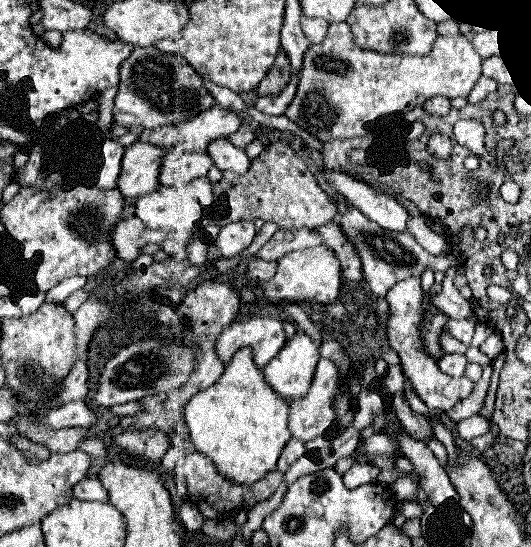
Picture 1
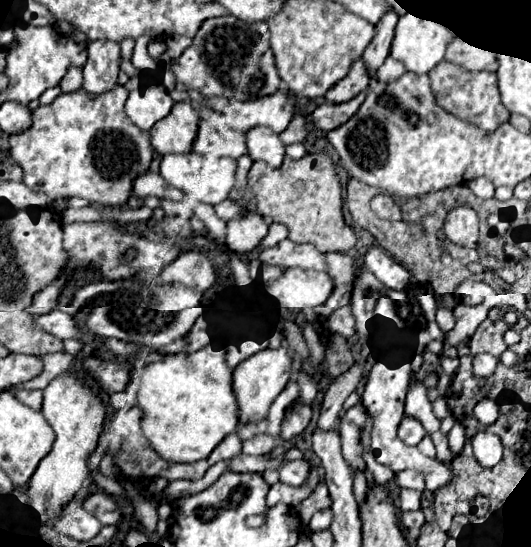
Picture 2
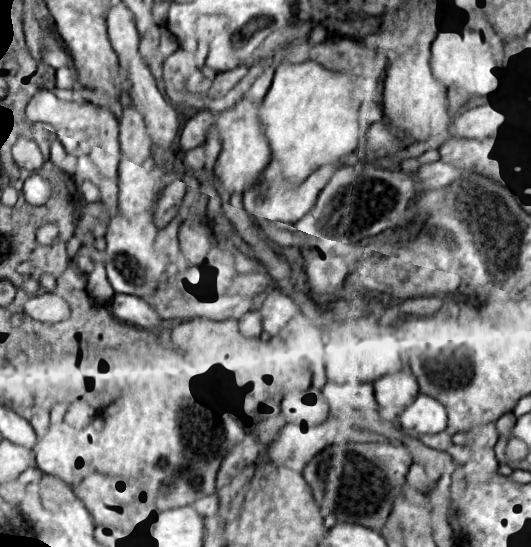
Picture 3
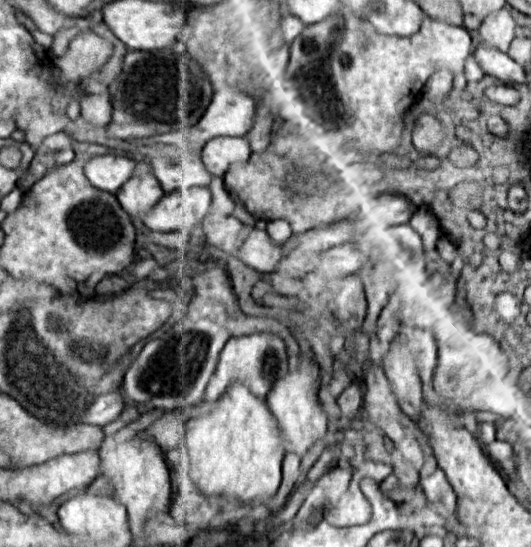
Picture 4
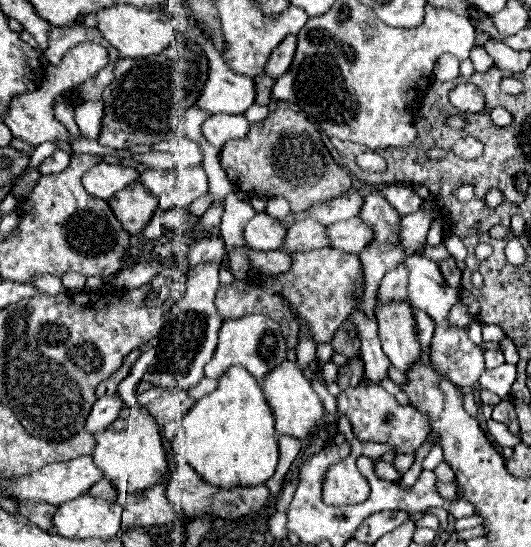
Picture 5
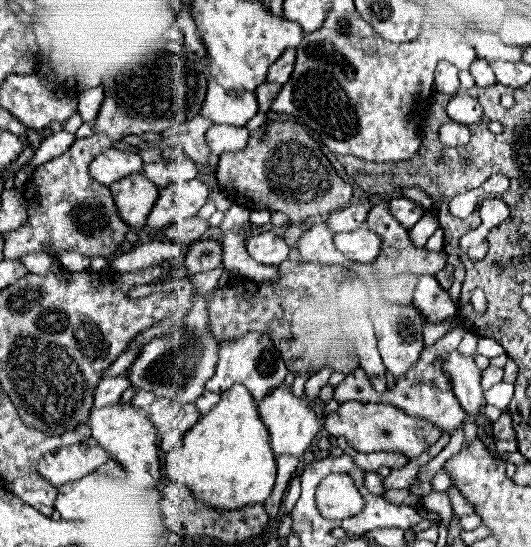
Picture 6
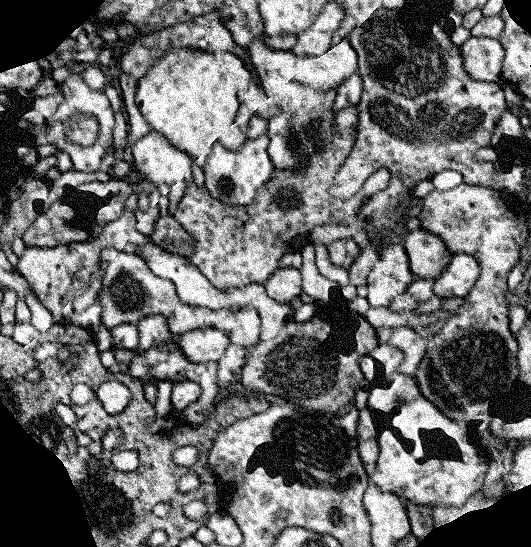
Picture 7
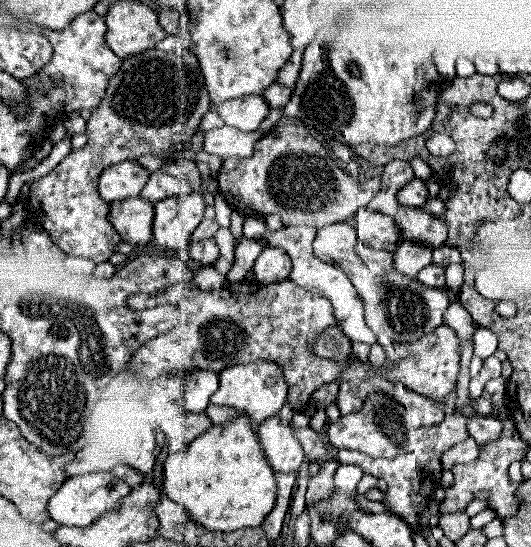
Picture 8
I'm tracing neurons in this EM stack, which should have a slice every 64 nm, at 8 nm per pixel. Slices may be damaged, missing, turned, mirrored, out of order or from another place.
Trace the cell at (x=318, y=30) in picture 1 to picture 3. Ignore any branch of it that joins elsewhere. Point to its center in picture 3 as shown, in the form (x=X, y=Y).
(x=205, y=506)

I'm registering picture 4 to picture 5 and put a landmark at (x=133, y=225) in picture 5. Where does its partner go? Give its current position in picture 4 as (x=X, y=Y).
(x=138, y=217)

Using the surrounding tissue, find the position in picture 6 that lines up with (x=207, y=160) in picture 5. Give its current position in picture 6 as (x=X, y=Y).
(x=206, y=175)

